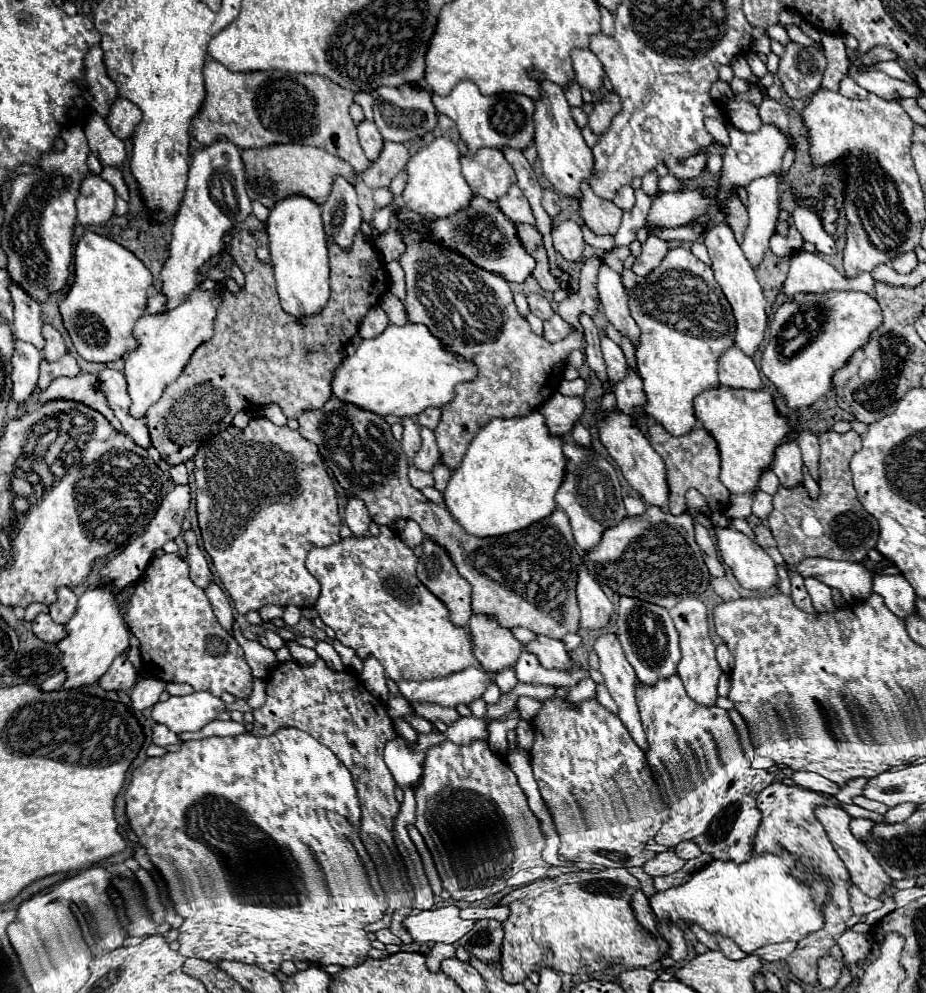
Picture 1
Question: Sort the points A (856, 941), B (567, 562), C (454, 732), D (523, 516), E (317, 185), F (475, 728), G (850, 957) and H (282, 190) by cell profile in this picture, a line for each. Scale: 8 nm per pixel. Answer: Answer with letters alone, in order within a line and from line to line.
A G
B
C F
D
E H

